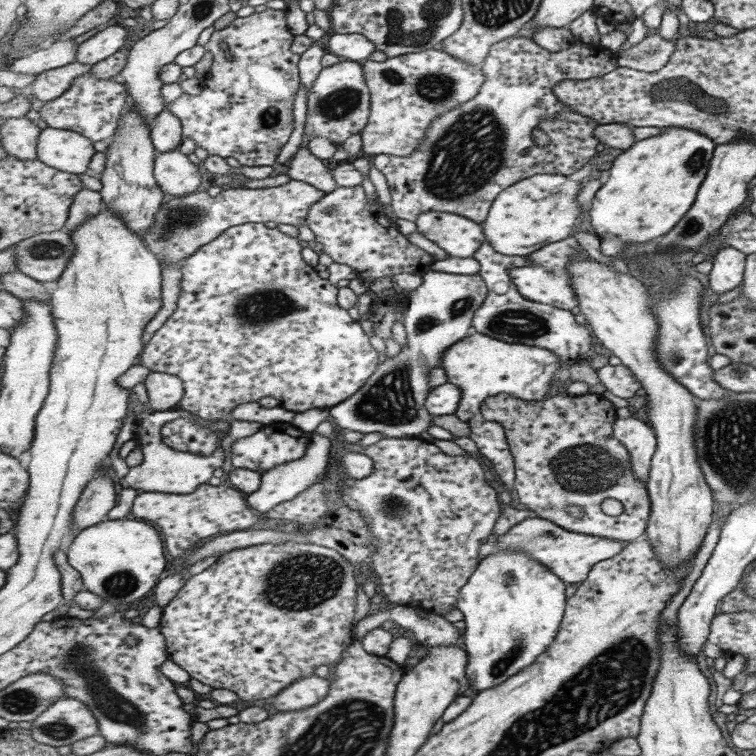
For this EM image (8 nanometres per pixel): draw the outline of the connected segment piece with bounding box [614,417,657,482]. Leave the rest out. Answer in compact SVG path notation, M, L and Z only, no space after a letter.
M619 418L614 425L615 435L632 454L632 466L640 480L647 482L652 460L657 452L656 430L641 419Z

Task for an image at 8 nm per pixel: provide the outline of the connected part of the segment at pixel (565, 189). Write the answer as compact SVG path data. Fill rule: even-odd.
M536 174L505 189L493 202L488 220L483 223L486 240L493 243L497 252L514 257L527 257L537 250L573 237L577 224L583 216L583 205L579 196L584 184L575 182L564 174Z

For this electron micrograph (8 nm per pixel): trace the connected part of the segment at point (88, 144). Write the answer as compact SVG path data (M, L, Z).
M46 127L42 130L39 144L37 144L37 156L45 164L69 173L89 173L89 164L95 156L93 141L84 134L78 134L69 130L60 130Z

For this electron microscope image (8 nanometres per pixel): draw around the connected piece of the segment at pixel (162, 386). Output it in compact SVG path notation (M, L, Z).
M154 372L145 380L149 401L155 411L166 411L178 408L183 396L185 385L183 379L166 372Z

